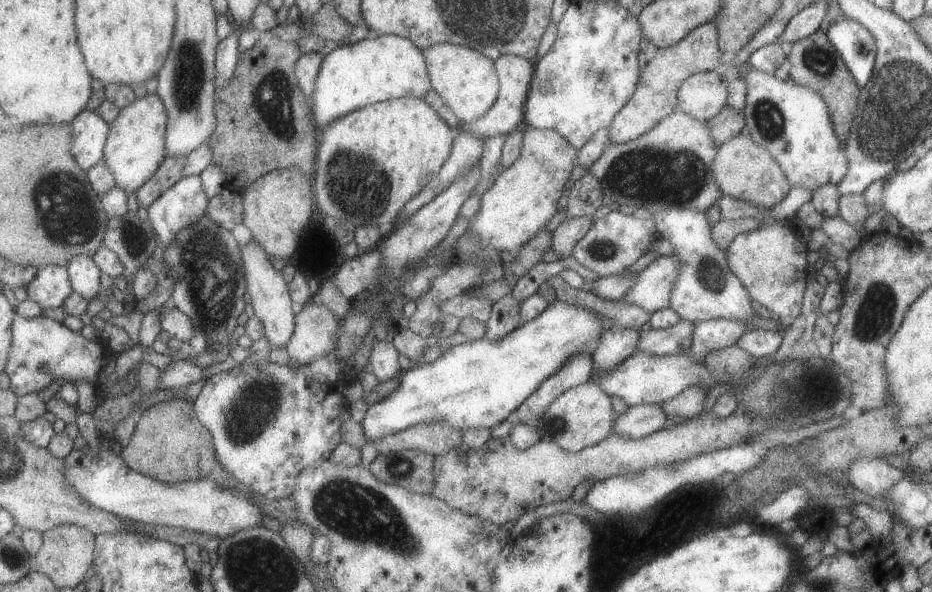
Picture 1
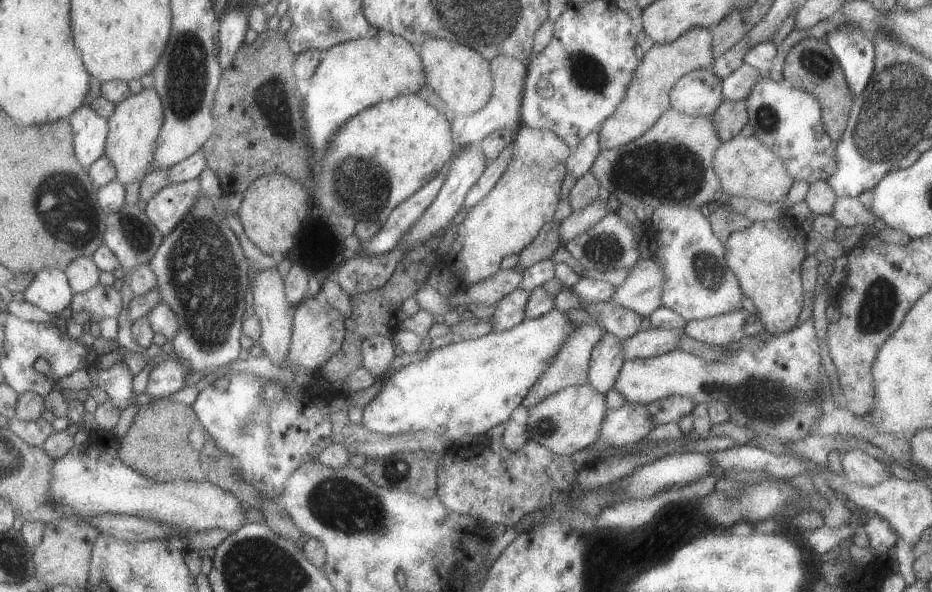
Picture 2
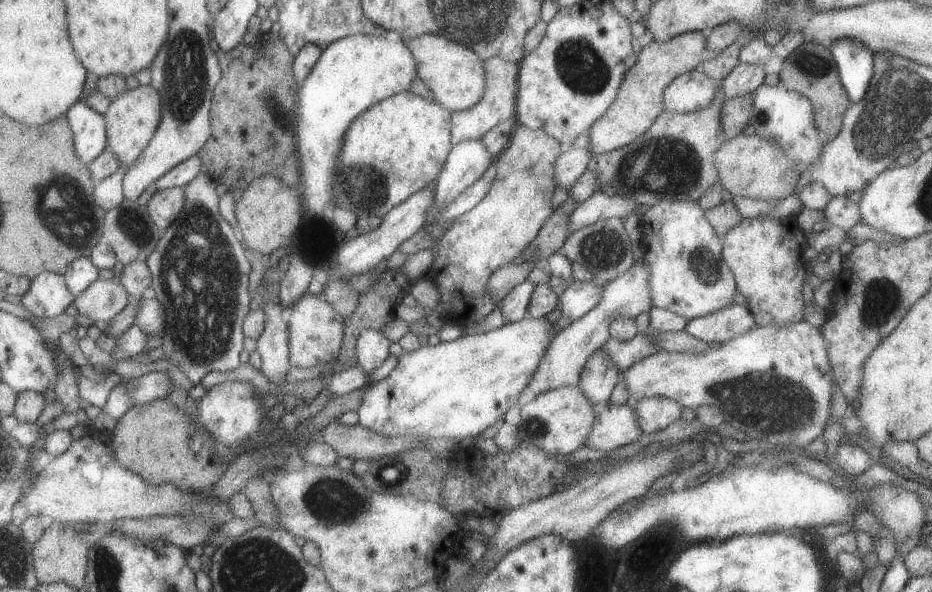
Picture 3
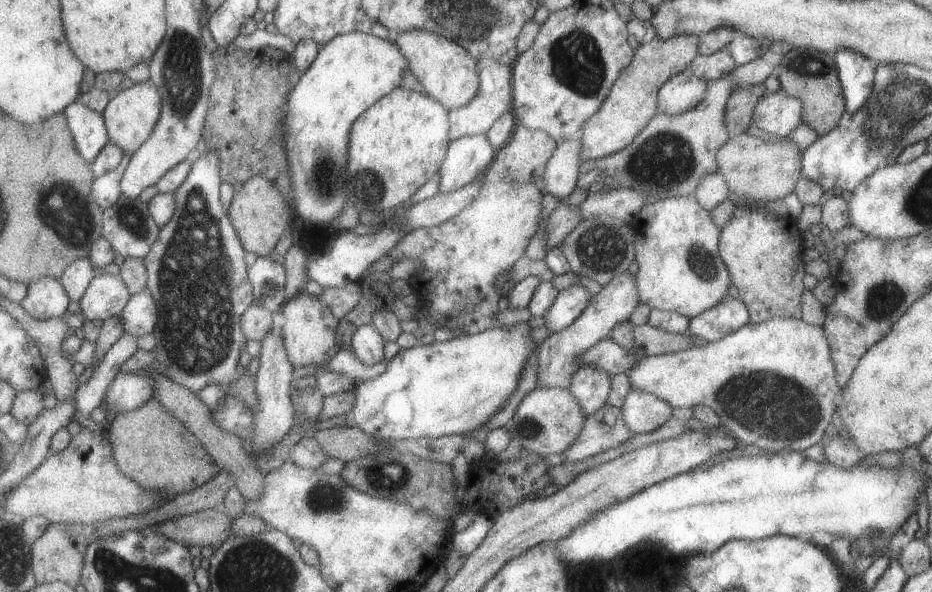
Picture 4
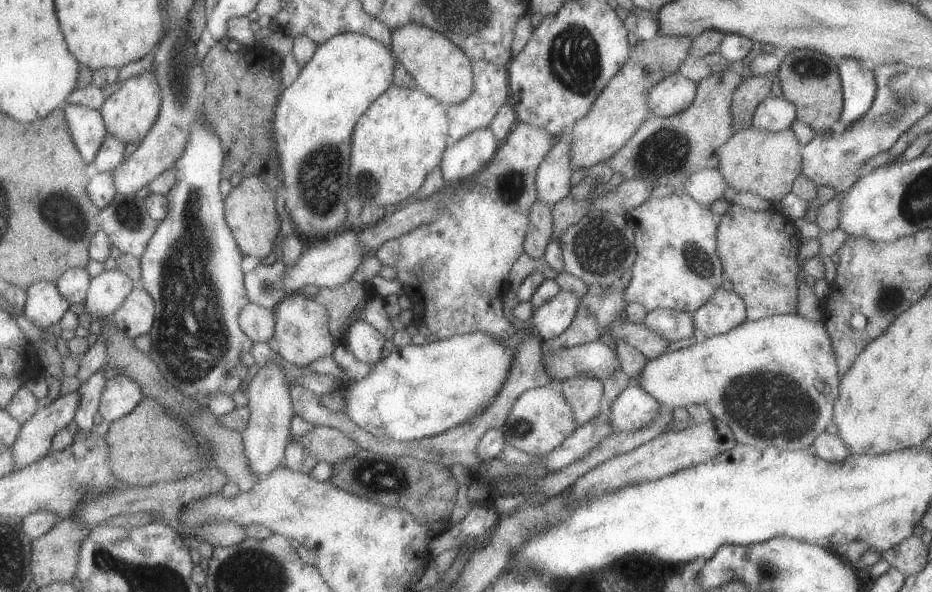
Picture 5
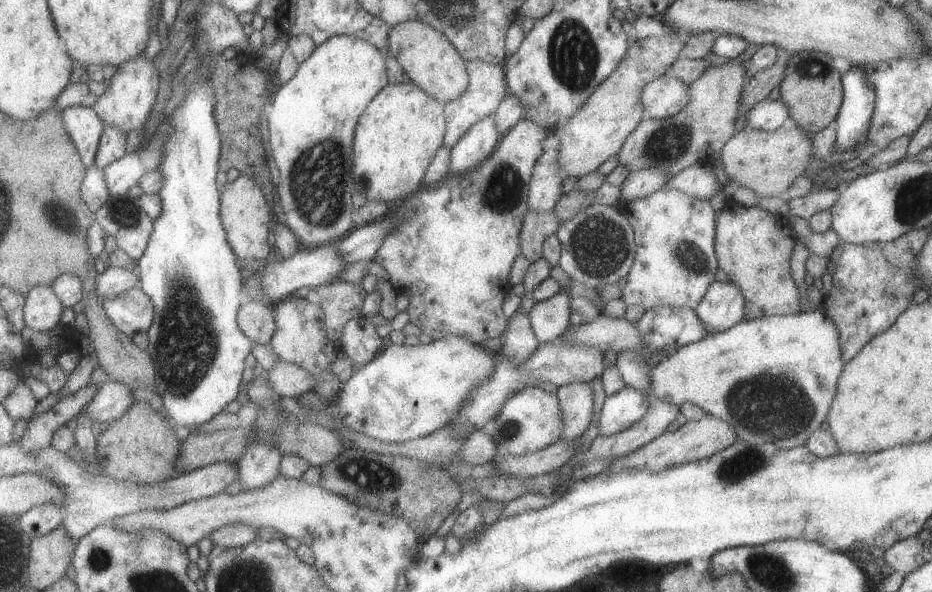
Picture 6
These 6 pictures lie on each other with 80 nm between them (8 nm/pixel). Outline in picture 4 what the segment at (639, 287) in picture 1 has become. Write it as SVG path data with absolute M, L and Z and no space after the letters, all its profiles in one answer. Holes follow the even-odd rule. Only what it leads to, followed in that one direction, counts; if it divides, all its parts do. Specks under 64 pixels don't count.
M627 271L616 274L598 294L592 296L588 307L571 324L557 333L549 335L536 350L536 388L559 387L567 389L572 376L578 369L578 357L591 345L610 336L614 324L627 321L635 306L641 303L634 276Z

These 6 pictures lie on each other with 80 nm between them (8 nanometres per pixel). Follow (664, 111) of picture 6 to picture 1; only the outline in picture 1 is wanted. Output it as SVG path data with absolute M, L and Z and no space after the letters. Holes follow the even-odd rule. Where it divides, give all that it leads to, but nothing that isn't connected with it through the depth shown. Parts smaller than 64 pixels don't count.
M718 70L687 76L677 90L676 111L696 120L709 121L727 105L727 78Z

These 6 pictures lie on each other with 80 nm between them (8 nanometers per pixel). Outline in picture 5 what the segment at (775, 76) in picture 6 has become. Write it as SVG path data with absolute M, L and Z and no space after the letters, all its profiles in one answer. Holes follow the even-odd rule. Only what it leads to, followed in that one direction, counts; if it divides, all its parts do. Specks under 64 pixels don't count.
M776 72L756 77L745 77L737 85L731 95L730 102L730 127L733 133L752 126L754 110L759 102L769 95L769 88L771 88L774 75Z

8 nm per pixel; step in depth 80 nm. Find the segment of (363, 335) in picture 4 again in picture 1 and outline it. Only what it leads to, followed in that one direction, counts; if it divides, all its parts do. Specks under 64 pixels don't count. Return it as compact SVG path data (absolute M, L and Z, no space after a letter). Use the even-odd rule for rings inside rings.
M383 340L372 341L370 347L368 368L377 378L377 381L398 377L401 372L398 364L399 354L393 347L392 342L384 342Z

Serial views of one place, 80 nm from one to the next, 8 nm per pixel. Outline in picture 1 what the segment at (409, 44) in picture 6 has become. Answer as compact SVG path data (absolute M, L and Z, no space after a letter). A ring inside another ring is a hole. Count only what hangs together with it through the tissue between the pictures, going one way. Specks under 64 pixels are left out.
M448 43L431 44L422 51L432 90L451 109L458 121L471 122L481 118L497 98L498 75L493 62L469 48Z

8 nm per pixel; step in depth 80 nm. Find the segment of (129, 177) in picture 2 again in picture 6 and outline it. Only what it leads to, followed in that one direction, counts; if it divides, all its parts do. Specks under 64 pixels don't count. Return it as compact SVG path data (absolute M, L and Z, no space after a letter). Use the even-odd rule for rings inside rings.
M143 53L115 68L115 74L106 82L108 87L91 107L105 124L117 127L127 135L131 130L141 130L148 121L151 122L148 118L157 96L158 72L152 61L147 60Z

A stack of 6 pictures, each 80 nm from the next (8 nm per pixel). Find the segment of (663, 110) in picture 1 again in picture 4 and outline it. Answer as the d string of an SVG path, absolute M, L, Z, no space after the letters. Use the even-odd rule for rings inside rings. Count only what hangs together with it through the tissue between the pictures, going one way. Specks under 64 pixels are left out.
M677 35L668 39L660 39L653 36L649 42L640 43L634 50L631 62L621 69L619 76L611 85L607 98L593 116L590 116L579 130L579 140L581 141L580 160L593 160L603 158L608 154L613 154L627 146L639 132L647 126L651 117L657 113L656 93L671 78L685 68L688 68L690 62L698 55L698 35Z

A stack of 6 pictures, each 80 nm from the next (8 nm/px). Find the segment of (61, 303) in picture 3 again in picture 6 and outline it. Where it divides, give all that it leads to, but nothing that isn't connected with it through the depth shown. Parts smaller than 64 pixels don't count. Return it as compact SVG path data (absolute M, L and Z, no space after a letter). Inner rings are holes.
M32 286L24 296L22 319L24 326L37 332L51 331L59 327L64 306L50 286Z

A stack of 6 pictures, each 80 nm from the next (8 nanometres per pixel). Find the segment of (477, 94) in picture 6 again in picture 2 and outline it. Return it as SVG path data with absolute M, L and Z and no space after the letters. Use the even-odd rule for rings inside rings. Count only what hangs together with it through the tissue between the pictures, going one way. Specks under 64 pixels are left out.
M504 55L491 58L488 64L491 72L491 98L487 100L487 104L481 110L477 110L473 114L455 115L450 123L455 148L472 143L479 144L487 134L491 134L495 130L505 130L507 128L507 130L515 133L521 125L521 94L523 94L523 78L525 78L527 64Z

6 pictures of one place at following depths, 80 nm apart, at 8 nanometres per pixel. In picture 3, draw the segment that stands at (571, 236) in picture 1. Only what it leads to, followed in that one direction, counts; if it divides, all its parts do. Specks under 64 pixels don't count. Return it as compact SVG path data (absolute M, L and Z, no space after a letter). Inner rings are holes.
M594 192L573 210L567 219L567 232L572 233L595 221L602 221L607 217L623 218L633 213L635 204L620 195L611 197L601 192Z

